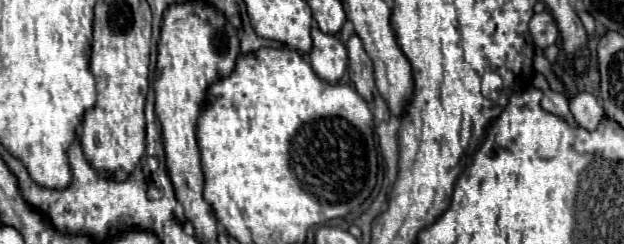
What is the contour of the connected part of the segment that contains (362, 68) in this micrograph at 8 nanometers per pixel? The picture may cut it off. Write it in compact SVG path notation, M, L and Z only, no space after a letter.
M356 33L350 35L350 39L346 43L346 49L348 49L348 73L350 73L350 79L352 79L354 87L356 87L356 91L366 101L370 101L372 91L374 91L372 61L370 61L368 53L364 51L362 41L360 41L360 37Z

